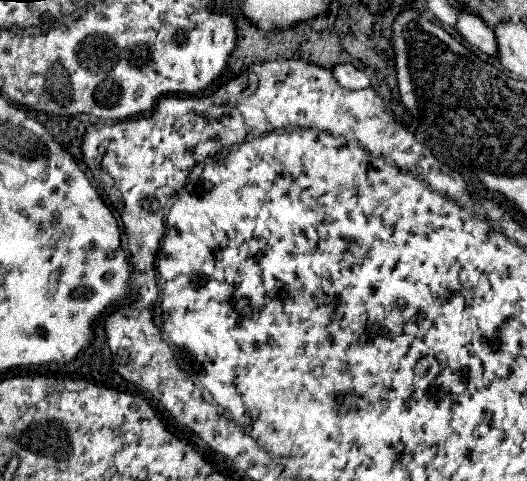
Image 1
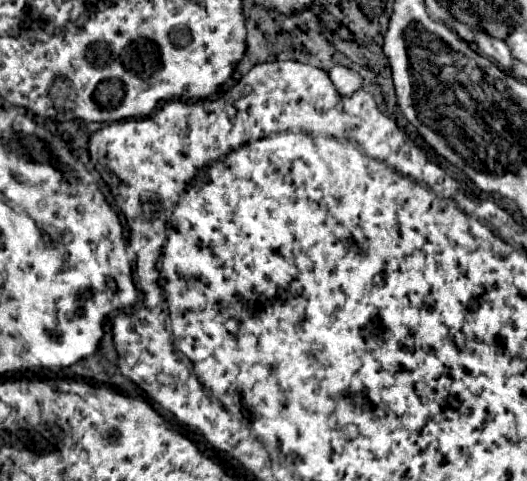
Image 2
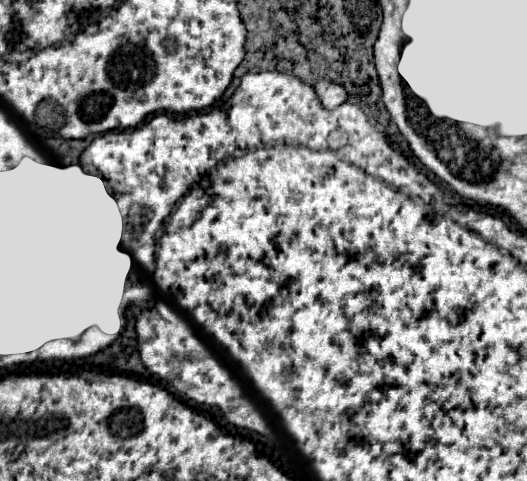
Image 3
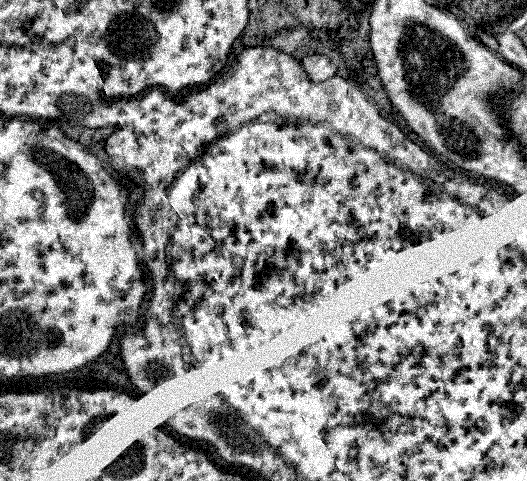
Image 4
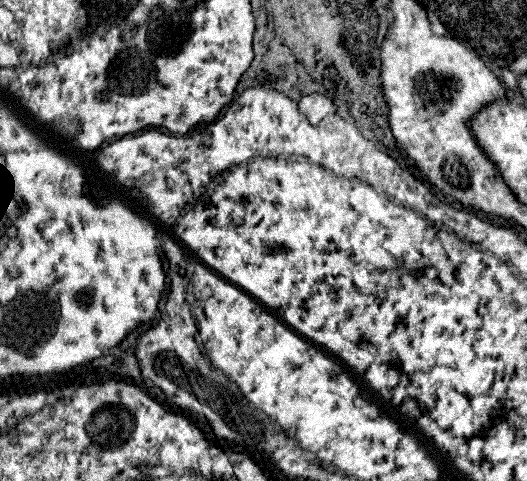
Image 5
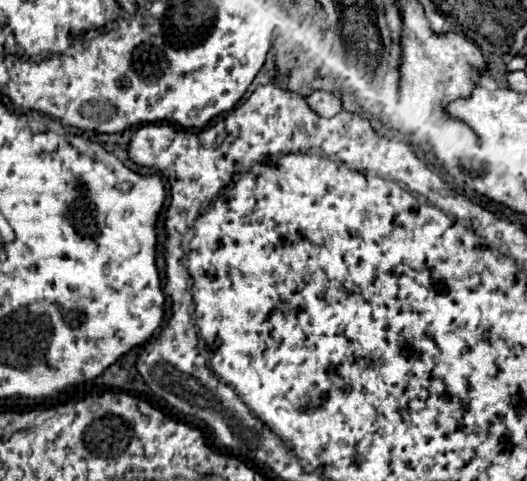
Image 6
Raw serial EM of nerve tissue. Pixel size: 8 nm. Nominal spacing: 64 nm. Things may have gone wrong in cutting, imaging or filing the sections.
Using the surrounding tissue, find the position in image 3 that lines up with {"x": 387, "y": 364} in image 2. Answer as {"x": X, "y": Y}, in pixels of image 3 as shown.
{"x": 372, "y": 377}

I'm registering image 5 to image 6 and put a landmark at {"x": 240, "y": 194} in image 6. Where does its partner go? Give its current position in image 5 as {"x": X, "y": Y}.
{"x": 226, "y": 201}

